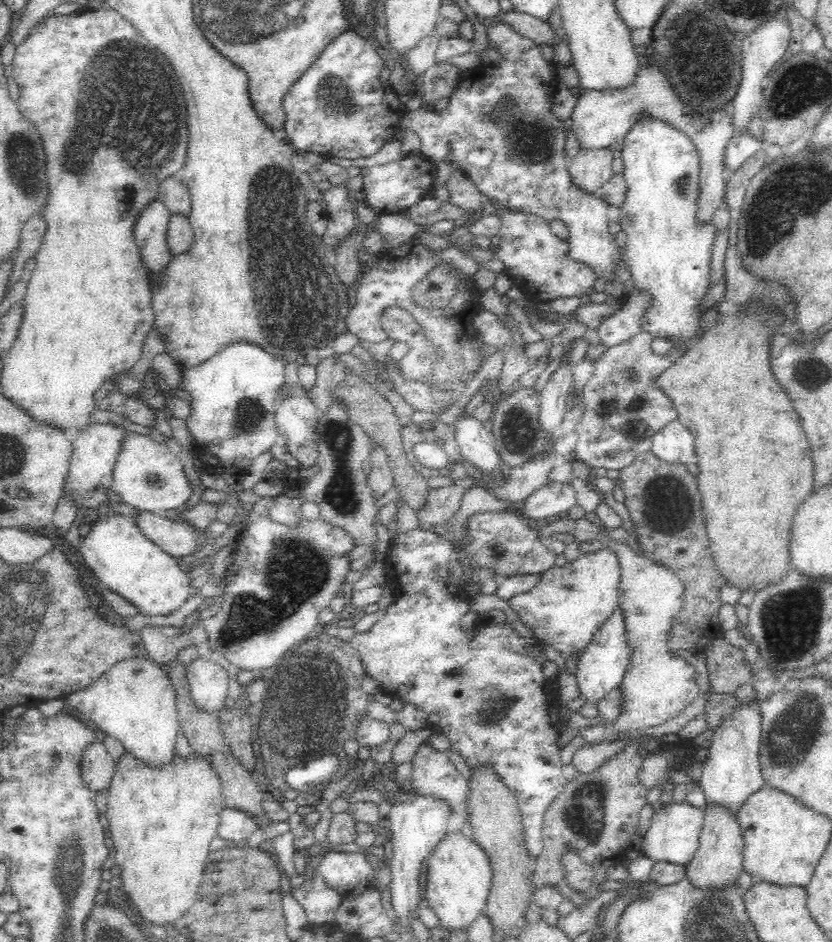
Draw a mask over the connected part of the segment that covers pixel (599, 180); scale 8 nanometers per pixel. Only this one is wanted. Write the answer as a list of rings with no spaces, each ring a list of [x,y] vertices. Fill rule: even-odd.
[[[583,148],[571,153],[569,170],[574,183],[590,193],[599,193],[602,186],[614,175],[613,154],[610,148]]]

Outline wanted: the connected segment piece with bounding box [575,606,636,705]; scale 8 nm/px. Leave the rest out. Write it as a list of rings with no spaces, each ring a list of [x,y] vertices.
[[[617,606],[614,612],[602,624],[599,624],[598,630],[594,632],[594,638],[578,654],[578,668],[575,675],[578,689],[580,694],[584,696],[586,703],[597,705],[606,693],[620,686],[626,670],[632,664],[634,654],[636,654],[636,649],[629,639],[625,613],[620,606]]]

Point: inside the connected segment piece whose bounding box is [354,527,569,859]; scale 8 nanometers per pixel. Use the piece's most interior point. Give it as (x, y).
(494, 703)

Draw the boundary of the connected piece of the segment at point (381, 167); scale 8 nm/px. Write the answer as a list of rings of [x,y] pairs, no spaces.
[[[419,149],[418,152],[406,153],[401,160],[362,168],[359,176],[362,176],[365,203],[375,212],[403,212],[409,206],[420,202],[425,196],[432,195],[436,188],[434,182],[438,178],[435,163],[430,158],[424,157]]]

